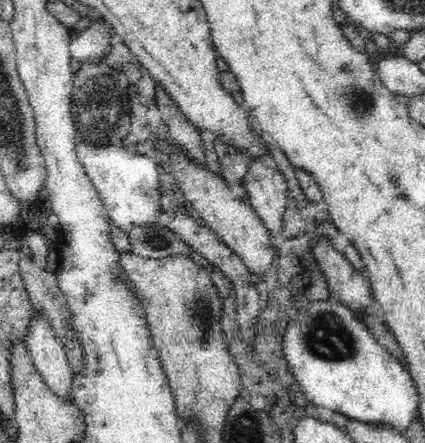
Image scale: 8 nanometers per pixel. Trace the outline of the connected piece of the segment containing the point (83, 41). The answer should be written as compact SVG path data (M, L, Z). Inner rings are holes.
M100 17L97 22L85 28L69 44L69 52L79 61L86 56L104 56L105 50L110 48L113 30Z

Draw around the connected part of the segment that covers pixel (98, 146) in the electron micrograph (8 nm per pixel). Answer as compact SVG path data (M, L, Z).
M77 136L75 151L114 228L126 232L132 226L158 225L159 182L163 174L149 154L140 156L110 143L91 143L84 136Z

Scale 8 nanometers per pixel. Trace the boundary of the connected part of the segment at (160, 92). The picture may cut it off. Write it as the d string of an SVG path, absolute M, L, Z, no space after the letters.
M156 82L156 104L160 111L161 122L168 125L167 136L170 141L177 142L190 156L202 165L206 165L204 149L200 144L200 133L190 121L176 108L175 102L167 96L167 92Z

